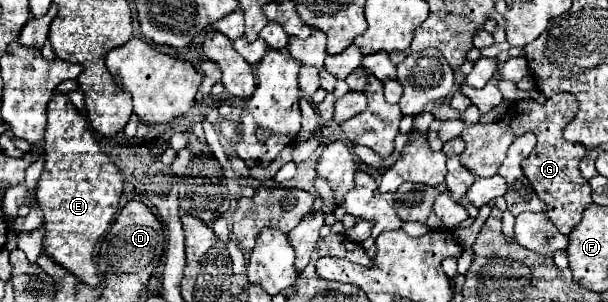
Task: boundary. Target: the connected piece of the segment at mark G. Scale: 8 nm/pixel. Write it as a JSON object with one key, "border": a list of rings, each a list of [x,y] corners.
{"border":[[[556,94],[544,104],[538,104],[534,100],[514,102],[510,104],[502,120],[494,124],[476,124],[462,130],[460,138],[466,142],[466,150],[460,154],[460,160],[475,176],[492,176],[494,170],[498,170],[500,164],[504,162],[506,146],[510,144],[510,140],[514,140],[524,132],[534,132],[538,144],[534,152],[522,162],[522,172],[536,190],[538,198],[546,202],[548,218],[552,220],[552,224],[564,236],[568,236],[570,230],[574,230],[574,226],[580,222],[584,208],[592,202],[590,184],[580,176],[578,170],[578,164],[584,158],[586,150],[582,146],[568,144],[562,138],[562,130],[574,118],[574,114],[576,114],[576,98],[572,98],[572,94]]]}

